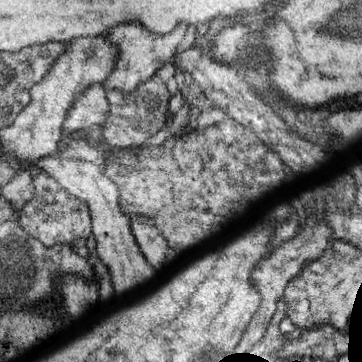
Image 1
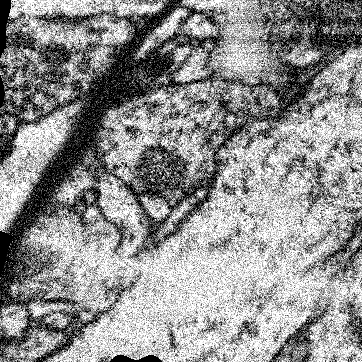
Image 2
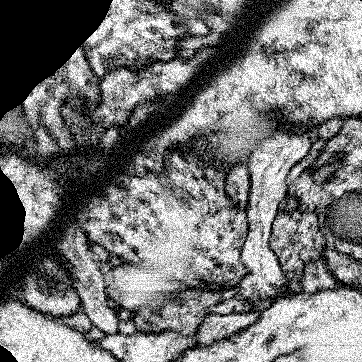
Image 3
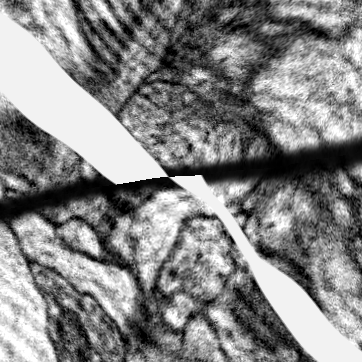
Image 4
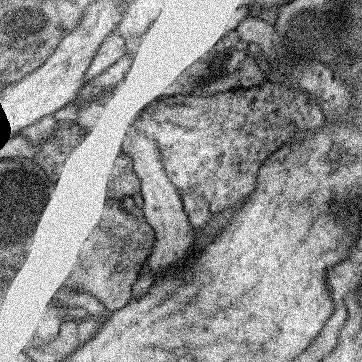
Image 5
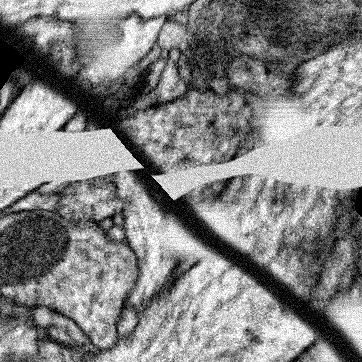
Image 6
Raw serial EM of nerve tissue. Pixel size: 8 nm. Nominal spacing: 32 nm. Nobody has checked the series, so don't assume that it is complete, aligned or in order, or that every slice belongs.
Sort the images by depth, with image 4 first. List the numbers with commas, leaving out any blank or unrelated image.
4, 1, 3, 5, 6, 2

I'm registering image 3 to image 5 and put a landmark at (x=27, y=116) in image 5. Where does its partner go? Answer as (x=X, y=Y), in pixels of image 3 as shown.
(x=328, y=301)

